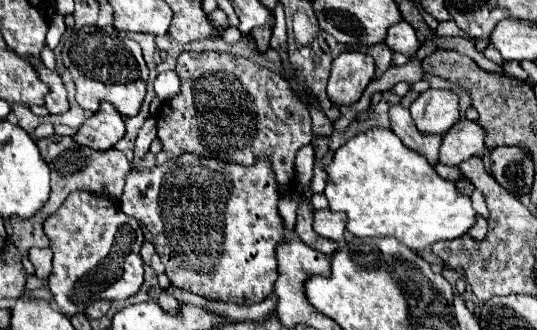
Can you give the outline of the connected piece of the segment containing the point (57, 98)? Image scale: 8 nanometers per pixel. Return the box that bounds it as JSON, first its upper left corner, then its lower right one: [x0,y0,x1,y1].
[27,58,69,114]

